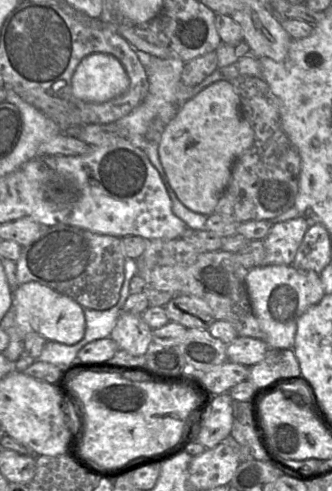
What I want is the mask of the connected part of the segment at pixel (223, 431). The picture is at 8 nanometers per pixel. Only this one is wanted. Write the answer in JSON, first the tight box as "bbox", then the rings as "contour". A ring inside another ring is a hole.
{"bbox":[191,393,233,448],"contour":[[[228,393],[211,396],[194,426],[191,440],[214,448],[231,435],[233,399]]]}

